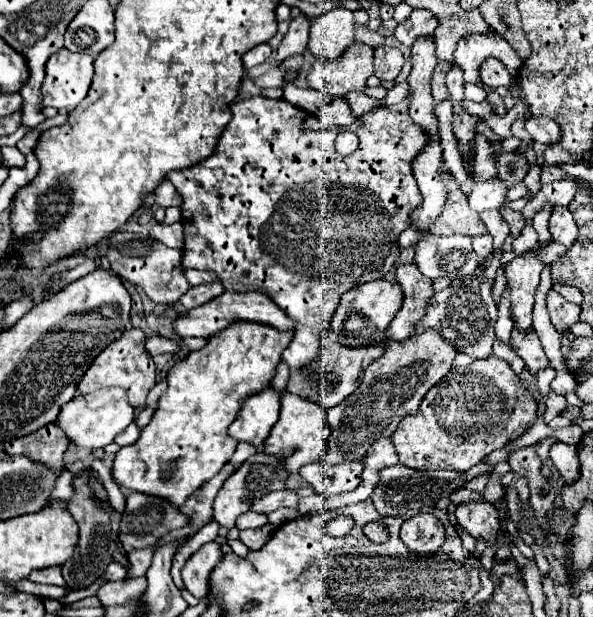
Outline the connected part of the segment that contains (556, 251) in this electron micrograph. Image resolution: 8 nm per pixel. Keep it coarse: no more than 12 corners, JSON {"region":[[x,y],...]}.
{"region":[[552,243],[540,253],[546,265],[558,261],[568,251],[566,245]]}

